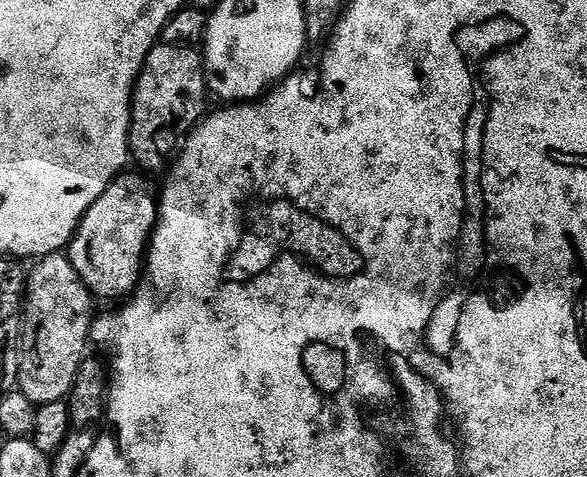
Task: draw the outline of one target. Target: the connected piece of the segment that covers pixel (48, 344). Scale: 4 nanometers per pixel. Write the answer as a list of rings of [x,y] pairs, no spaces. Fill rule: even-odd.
[[[55,254],[44,256],[37,261],[38,264],[29,269],[29,280],[26,286],[24,312],[30,315],[30,324],[34,327],[34,341],[22,358],[22,373],[18,375],[17,387],[36,405],[61,404],[69,397],[78,378],[80,366],[88,359],[86,343],[92,340],[92,329],[96,319],[94,304],[96,297],[90,293],[88,286],[80,278],[74,267],[70,265],[69,255]]]

